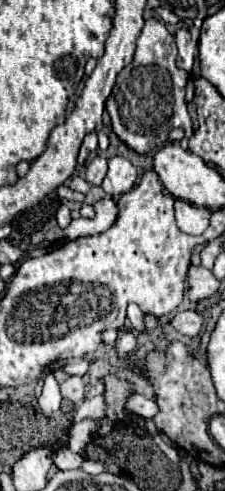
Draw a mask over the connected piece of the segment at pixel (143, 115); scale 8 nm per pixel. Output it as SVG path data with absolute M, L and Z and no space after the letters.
M157 17L147 19L137 39L133 63L119 73L113 97L109 97L105 105L111 115L113 131L137 153L149 153L151 149L161 147L167 141L169 131L175 127L183 127L185 137L193 135L193 121L185 103L185 85L189 73L179 69L175 59L177 45L173 35Z

